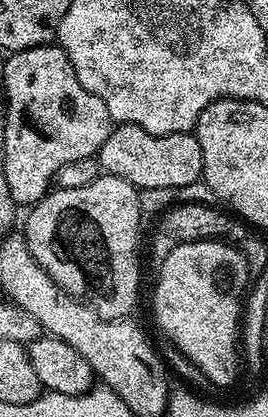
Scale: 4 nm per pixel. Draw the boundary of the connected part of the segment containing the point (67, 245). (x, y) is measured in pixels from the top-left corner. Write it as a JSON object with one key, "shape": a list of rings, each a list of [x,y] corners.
{"shape":[[[98,175],[94,181],[86,186],[80,186],[78,189],[68,189],[55,187],[46,193],[37,204],[29,209],[26,216],[26,229],[24,235],[26,246],[32,258],[40,265],[65,290],[70,296],[77,296],[79,300],[88,302],[91,308],[97,310],[105,320],[121,320],[131,315],[130,311],[134,308],[134,303],[138,300],[138,227],[143,227],[140,206],[138,205],[139,189],[128,183],[124,178],[119,176]]]}

